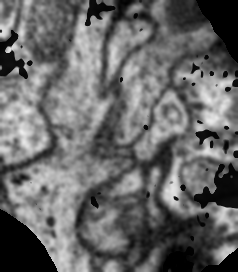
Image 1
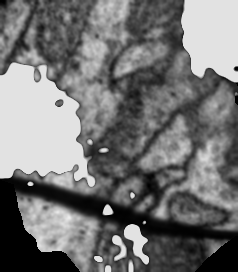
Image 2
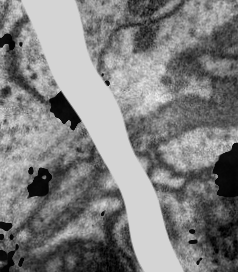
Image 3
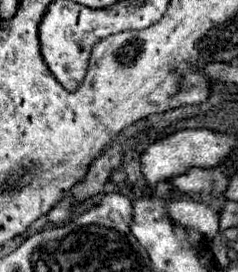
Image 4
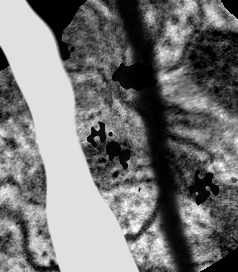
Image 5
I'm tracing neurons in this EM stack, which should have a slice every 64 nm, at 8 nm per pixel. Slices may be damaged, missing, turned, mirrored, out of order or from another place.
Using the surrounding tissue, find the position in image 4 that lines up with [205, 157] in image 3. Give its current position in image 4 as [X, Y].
[196, 162]

